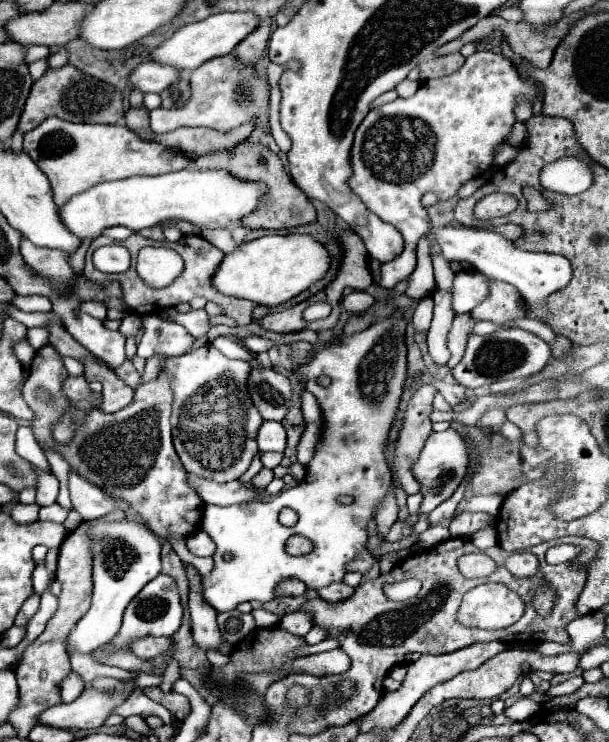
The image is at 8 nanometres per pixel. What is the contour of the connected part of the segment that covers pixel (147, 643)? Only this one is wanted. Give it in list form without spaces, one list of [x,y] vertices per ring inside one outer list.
[[[144,636],[144,638],[136,638],[130,644],[130,650],[144,658],[144,660],[152,660],[158,654],[166,652],[170,648],[170,640],[168,638],[154,638],[154,636]]]

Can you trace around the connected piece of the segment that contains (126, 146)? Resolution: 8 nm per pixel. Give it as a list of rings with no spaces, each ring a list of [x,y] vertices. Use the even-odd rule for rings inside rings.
[[[56,116],[46,118],[42,124],[38,124],[34,130],[24,134],[24,152],[34,158],[38,168],[48,176],[52,192],[54,192],[54,202],[60,206],[68,202],[70,196],[88,190],[90,186],[98,182],[108,182],[108,180],[124,180],[130,176],[158,176],[174,170],[182,170],[190,164],[186,156],[180,152],[170,152],[168,148],[156,144],[156,142],[146,142],[140,140],[132,130],[124,126],[106,126],[106,124],[74,124]]]

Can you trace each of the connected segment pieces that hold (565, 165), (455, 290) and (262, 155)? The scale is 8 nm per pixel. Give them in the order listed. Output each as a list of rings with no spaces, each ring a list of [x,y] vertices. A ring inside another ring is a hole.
[[[578,158],[558,160],[542,170],[542,186],[552,192],[580,194],[592,184],[592,172]]]
[[[460,272],[454,276],[452,284],[452,308],[456,314],[470,312],[488,294],[488,280],[482,274]]]
[[[242,142],[232,152],[214,152],[208,156],[200,156],[194,164],[198,170],[226,170],[232,176],[236,176],[238,180],[266,184],[268,192],[262,196],[258,208],[240,220],[240,226],[246,226],[250,230],[256,230],[256,228],[280,230],[280,228],[316,222],[316,210],[314,210],[312,202],[308,200],[308,196],[304,196],[304,192],[300,192],[300,188],[296,188],[296,184],[292,184],[280,158],[276,154],[272,154],[266,146]]]

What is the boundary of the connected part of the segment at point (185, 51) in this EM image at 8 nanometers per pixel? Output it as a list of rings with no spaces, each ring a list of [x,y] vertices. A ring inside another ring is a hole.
[[[224,12],[224,14],[214,14],[208,16],[206,20],[200,22],[192,22],[186,24],[182,28],[178,28],[168,40],[164,40],[160,46],[156,46],[150,54],[148,60],[164,64],[164,66],[172,66],[180,72],[184,70],[194,70],[200,64],[204,64],[210,58],[216,56],[224,56],[230,54],[232,48],[244,38],[248,36],[248,32],[252,32],[256,26],[260,24],[260,20],[248,12]]]

